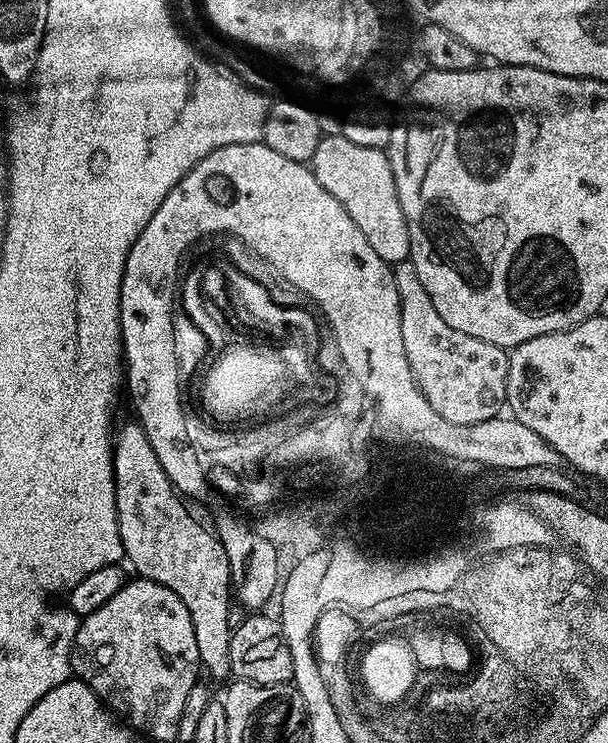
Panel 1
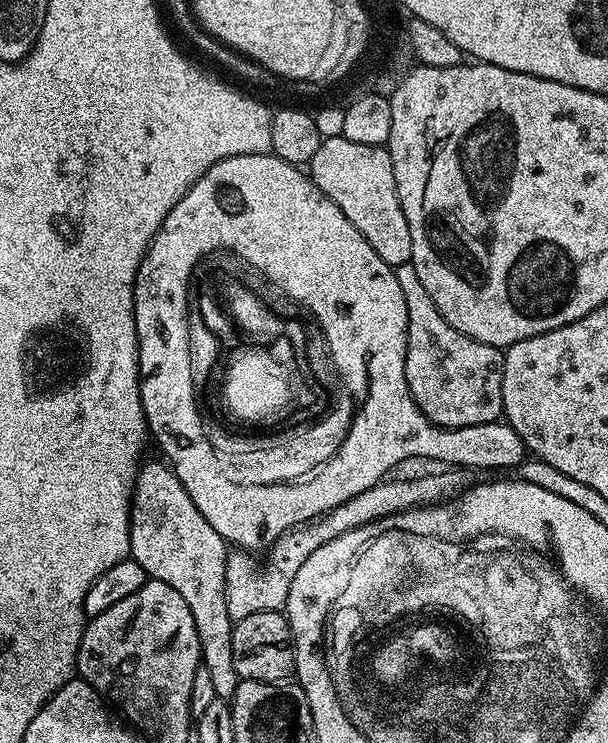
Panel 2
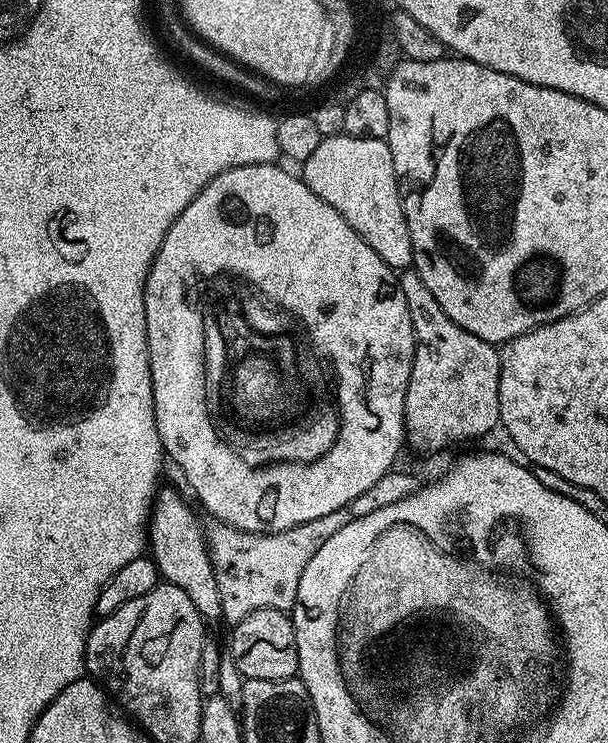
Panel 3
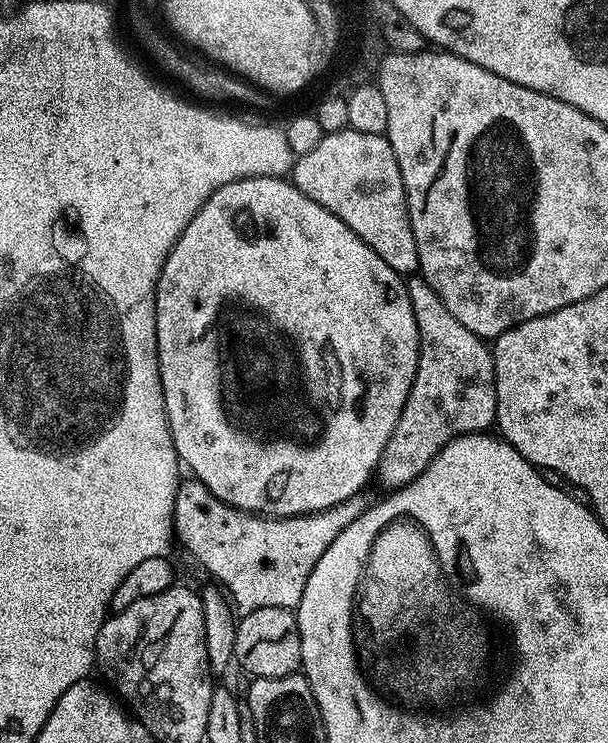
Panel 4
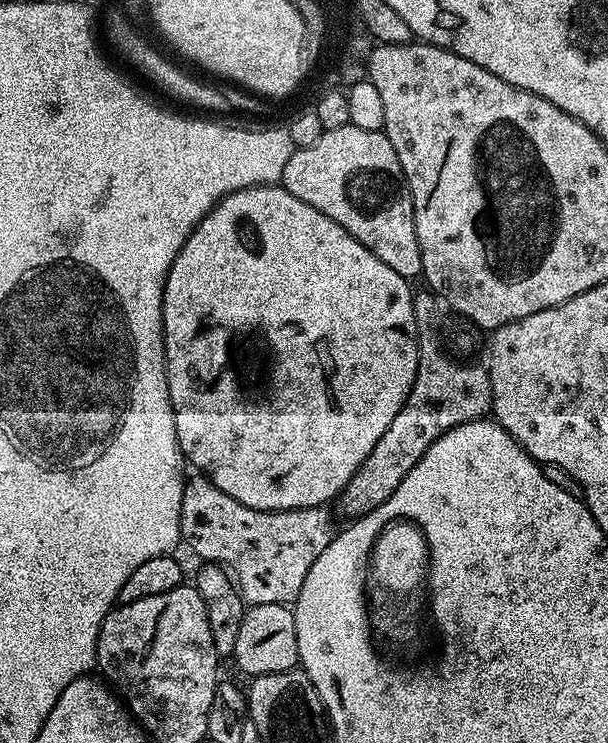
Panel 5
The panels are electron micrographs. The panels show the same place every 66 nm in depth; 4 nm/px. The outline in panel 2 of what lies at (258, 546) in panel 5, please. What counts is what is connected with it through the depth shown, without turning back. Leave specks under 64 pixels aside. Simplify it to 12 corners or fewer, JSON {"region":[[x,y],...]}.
{"region":[[424,476],[385,478],[282,534],[264,572],[247,551],[225,564],[233,623],[285,609],[294,575],[319,546],[424,507]]}

